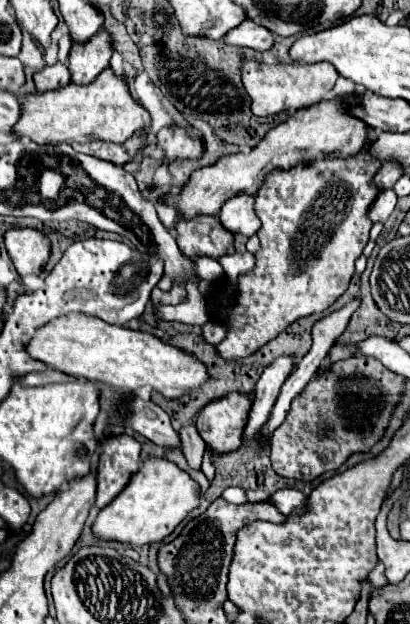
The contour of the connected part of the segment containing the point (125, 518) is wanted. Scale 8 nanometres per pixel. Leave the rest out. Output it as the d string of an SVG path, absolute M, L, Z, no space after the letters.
M150 458L140 466L138 472L132 474L130 484L126 484L124 490L98 512L92 524L92 536L100 540L116 540L136 548L160 542L196 506L198 484L188 476L188 472L180 470L174 462L166 458Z

